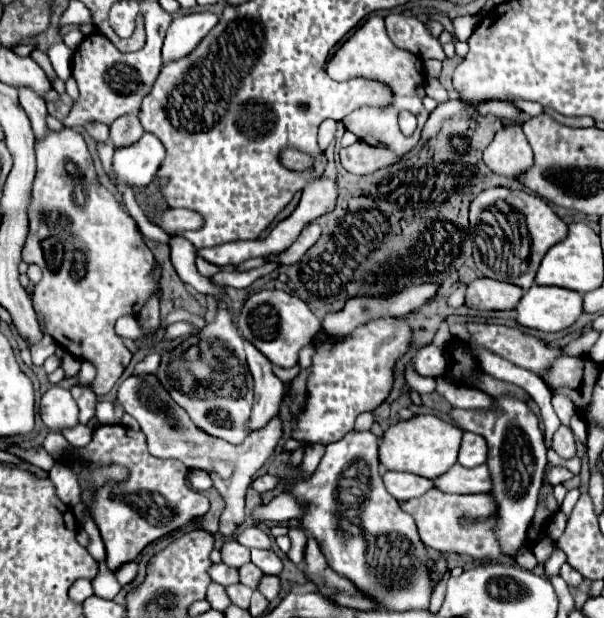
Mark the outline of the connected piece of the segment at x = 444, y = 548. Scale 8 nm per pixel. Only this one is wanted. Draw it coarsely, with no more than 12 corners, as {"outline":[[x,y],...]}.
{"outline":[[430,488],[402,502],[440,554],[512,560],[492,494]]}

